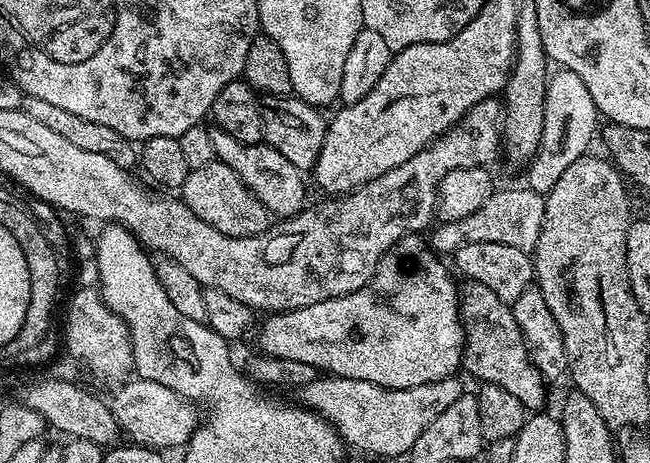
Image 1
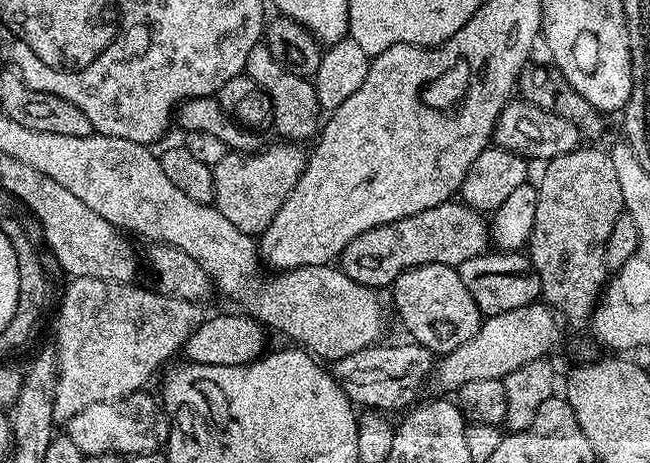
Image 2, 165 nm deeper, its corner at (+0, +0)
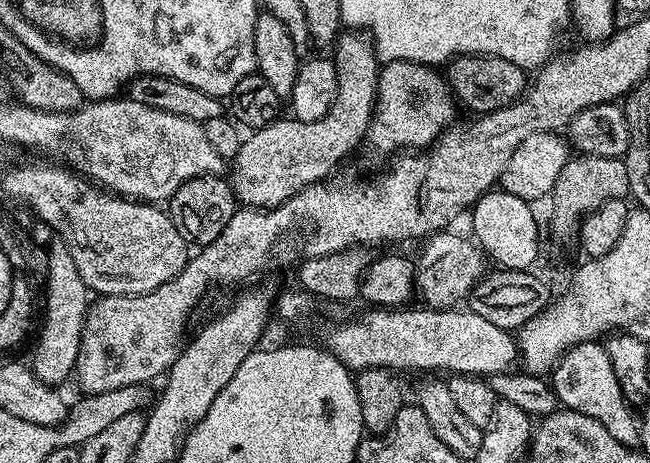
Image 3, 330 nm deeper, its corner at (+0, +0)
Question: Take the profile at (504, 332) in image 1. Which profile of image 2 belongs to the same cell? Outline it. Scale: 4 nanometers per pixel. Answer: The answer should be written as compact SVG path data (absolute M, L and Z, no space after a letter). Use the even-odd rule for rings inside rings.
M420 265L417 268L406 269L391 284L392 304L396 307L396 312L400 315L400 320L404 323L404 328L409 332L411 339L415 343L426 347L433 354L443 354L450 350L458 350L462 342L470 342L474 334L478 334L482 323L482 313L474 298L470 298L470 290L466 290L466 285L462 283L459 271L450 265Z

